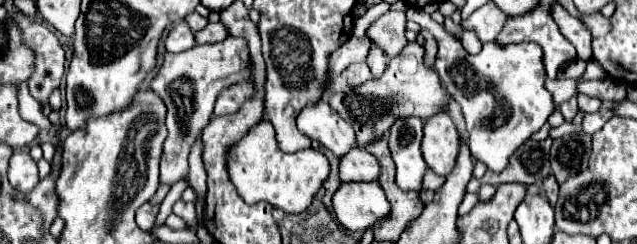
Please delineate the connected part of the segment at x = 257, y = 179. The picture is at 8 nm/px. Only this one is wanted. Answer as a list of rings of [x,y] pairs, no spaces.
[[[267,119],[255,123],[237,143],[227,149],[227,171],[237,193],[245,203],[267,201],[285,213],[301,213],[313,201],[313,195],[329,175],[329,163],[321,151],[305,149],[285,153],[277,147],[273,125]]]

